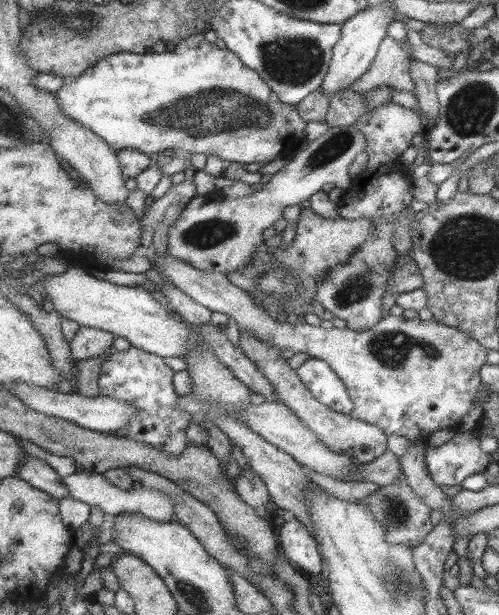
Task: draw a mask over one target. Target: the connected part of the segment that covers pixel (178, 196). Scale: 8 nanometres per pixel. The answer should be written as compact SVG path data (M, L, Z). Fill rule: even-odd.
M183 174L185 180L178 184L171 185L164 195L155 199L148 209L144 208L144 217L141 226L147 226L152 229L154 224L163 223L169 226L185 208L191 197L194 197L195 185L193 185L193 176Z

